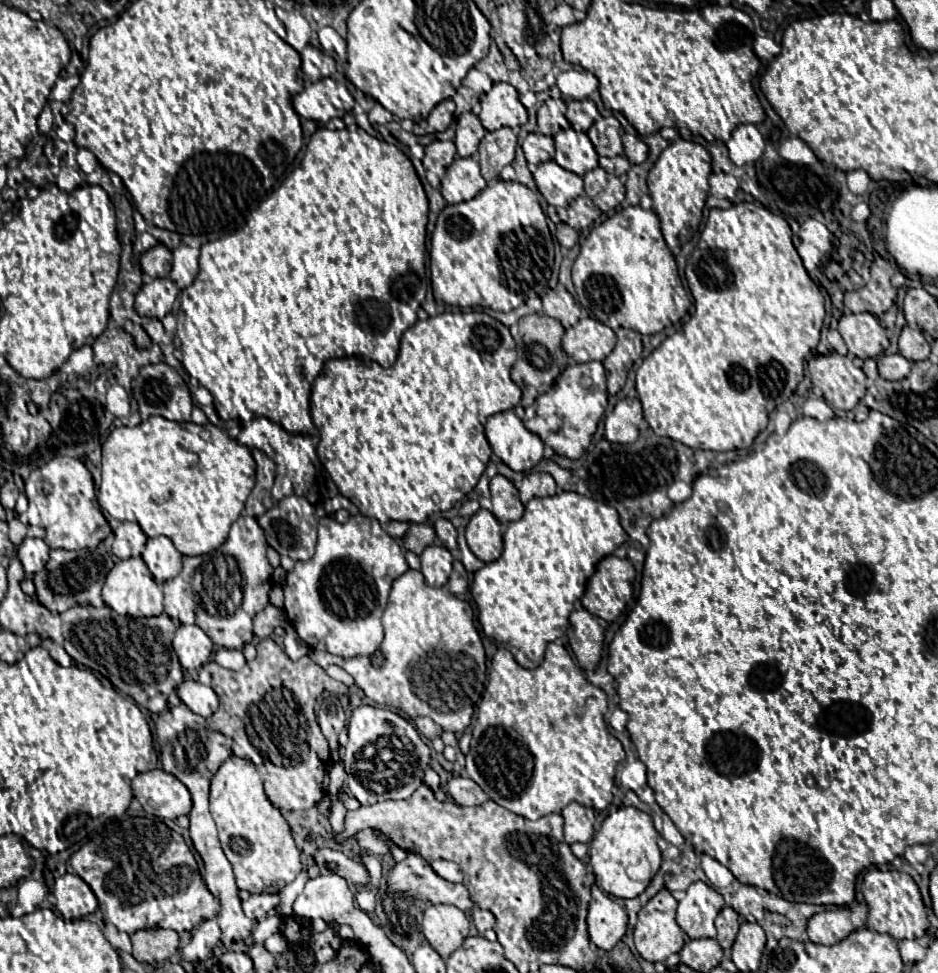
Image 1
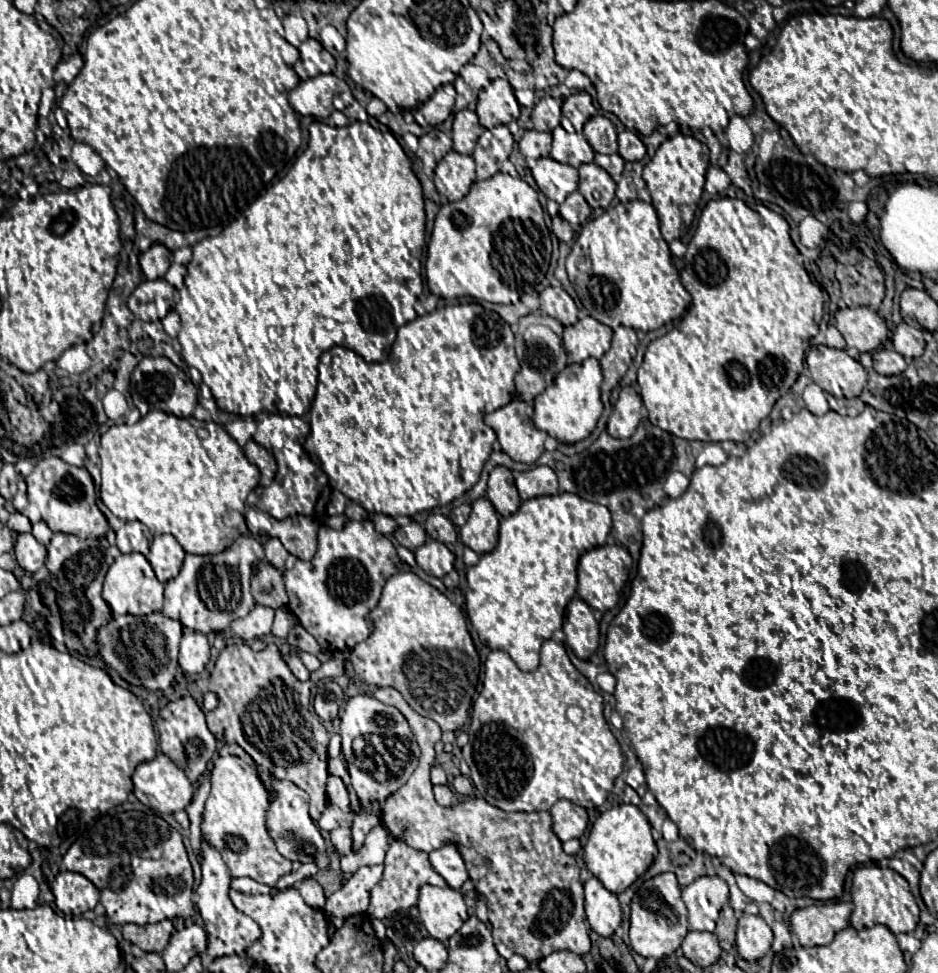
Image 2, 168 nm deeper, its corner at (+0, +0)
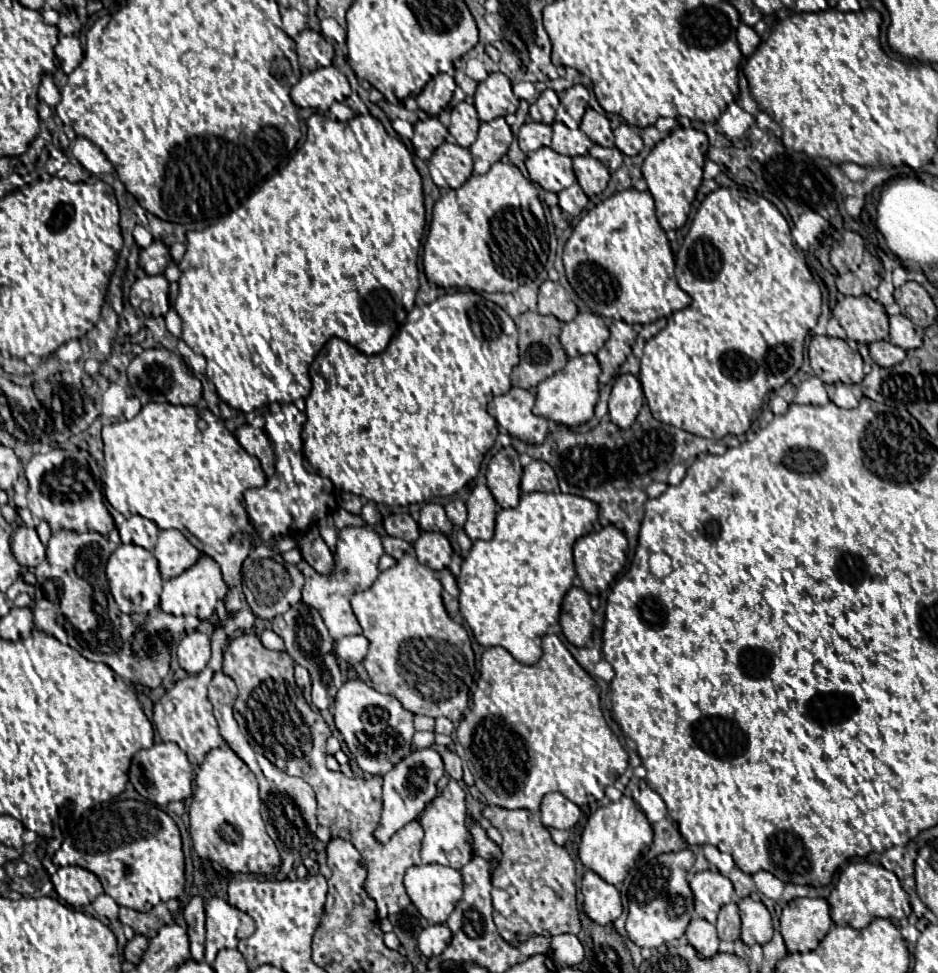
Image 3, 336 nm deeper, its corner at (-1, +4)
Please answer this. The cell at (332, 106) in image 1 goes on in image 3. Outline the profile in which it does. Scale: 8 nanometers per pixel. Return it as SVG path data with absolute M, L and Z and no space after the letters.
M333 65L321 67L303 76L298 85L292 87L292 101L298 107L312 107L324 113L330 103L342 102L351 93L346 76Z

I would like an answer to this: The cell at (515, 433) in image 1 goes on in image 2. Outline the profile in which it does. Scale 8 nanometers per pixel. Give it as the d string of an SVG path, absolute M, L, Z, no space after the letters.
M513 399L509 405L489 413L485 423L495 431L501 449L519 463L535 463L543 455L545 431L539 431L531 421L531 407Z

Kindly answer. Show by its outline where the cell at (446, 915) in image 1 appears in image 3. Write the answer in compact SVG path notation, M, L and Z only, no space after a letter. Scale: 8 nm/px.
M438 863L414 865L404 875L404 887L422 917L432 925L446 923L462 897L462 875Z

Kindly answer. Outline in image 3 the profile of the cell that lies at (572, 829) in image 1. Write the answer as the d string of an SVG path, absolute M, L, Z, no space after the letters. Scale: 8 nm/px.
M548 793L540 803L540 821L546 827L570 829L578 823L580 809L562 793Z

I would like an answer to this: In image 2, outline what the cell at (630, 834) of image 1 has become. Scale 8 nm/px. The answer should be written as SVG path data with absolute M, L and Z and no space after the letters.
M617 805L597 817L589 831L587 845L583 847L587 869L611 891L623 893L633 885L657 857L657 845L651 837L651 825L635 805Z

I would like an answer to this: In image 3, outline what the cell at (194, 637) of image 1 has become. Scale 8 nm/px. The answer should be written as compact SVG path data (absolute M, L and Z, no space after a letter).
M194 631L194 633L188 633L178 649L176 649L176 655L178 655L178 663L180 667L194 675L194 673L200 673L204 671L204 667L208 665L210 661L210 637L200 633L200 631Z

